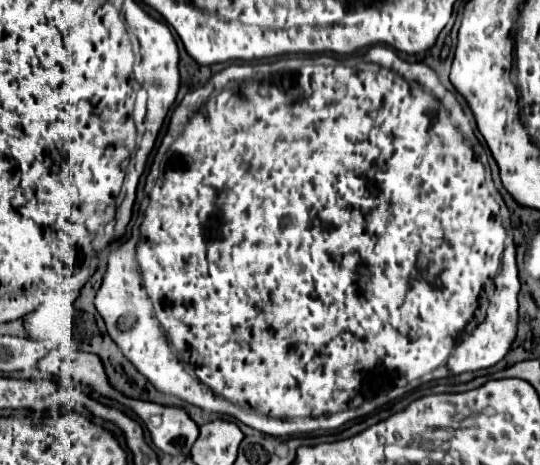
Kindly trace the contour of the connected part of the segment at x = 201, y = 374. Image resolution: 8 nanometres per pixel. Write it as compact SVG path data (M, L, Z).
M373 46L367 54L369 62L363 62L363 60L357 60L357 58L351 58L351 60L341 60L341 62L333 62L333 64L315 64L315 60L307 60L303 62L303 58L283 58L275 64L233 64L229 68L225 68L223 72L215 74L203 88L187 94L187 98L183 100L181 106L175 108L173 116L170 118L168 130L162 140L162 147L167 149L165 153L165 168L160 173L160 168L154 170L151 169L147 177L145 189L148 189L147 196L149 204L145 209L144 216L141 216L141 221L135 223L132 229L131 237L127 241L119 245L118 248L112 250L109 254L107 274L103 278L103 284L95 296L95 306L99 310L99 314L103 316L105 324L107 324L107 330L113 338L113 342L121 348L121 352L131 360L131 364L149 380L153 382L153 386L161 392L167 392L167 394L173 394L189 404L195 404L207 412L221 412L221 414L231 414L235 416L237 420L241 420L243 424L259 430L259 432L265 432L269 436L275 436L281 434L281 436L293 436L293 434L305 434L305 432L313 432L313 430L335 430L339 426L343 426L345 422L349 420L355 420L359 418L359 408L365 406L365 412L373 412L381 406L385 406L387 402L392 402L395 398L403 396L405 392L411 392L415 388L427 384L433 380L442 378L448 378L454 376L451 374L463 374L463 372L475 372L475 370L483 370L483 368L489 368L493 364L497 364L505 352L511 348L511 342L515 338L515 328L517 328L517 294L519 294L519 275L516 262L516 247L513 240L513 233L511 229L510 212L501 196L499 191L496 189L492 179L491 169L489 165L490 152L485 146L472 147L471 144L463 138L463 134L469 134L469 120L464 116L464 111L461 104L458 103L456 95L451 94L437 78L437 74L425 66L425 64L411 64L411 62L405 62L401 60L395 50L387 48L387 46Z

